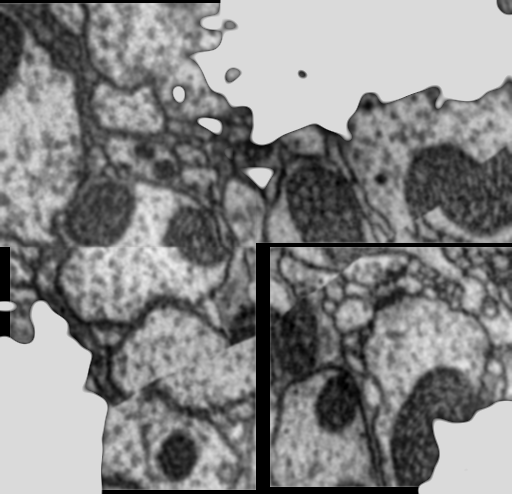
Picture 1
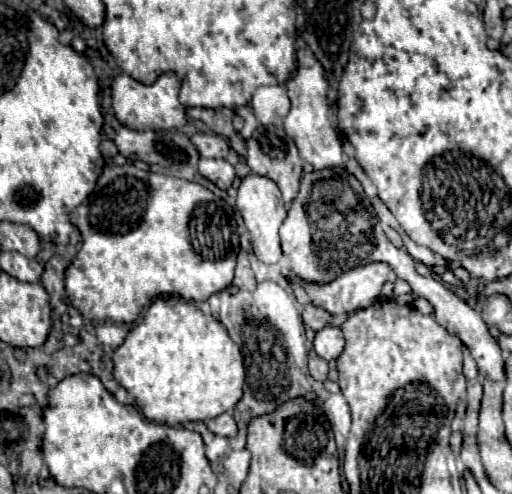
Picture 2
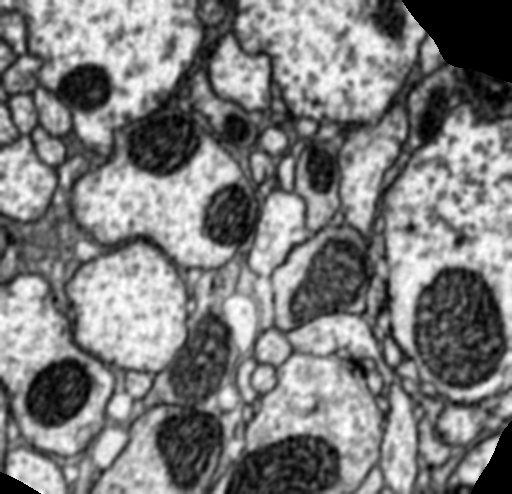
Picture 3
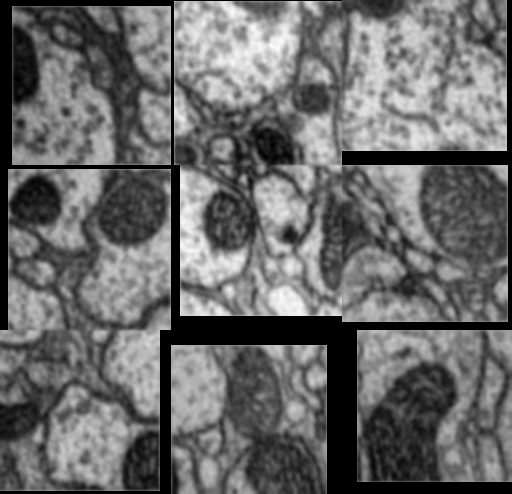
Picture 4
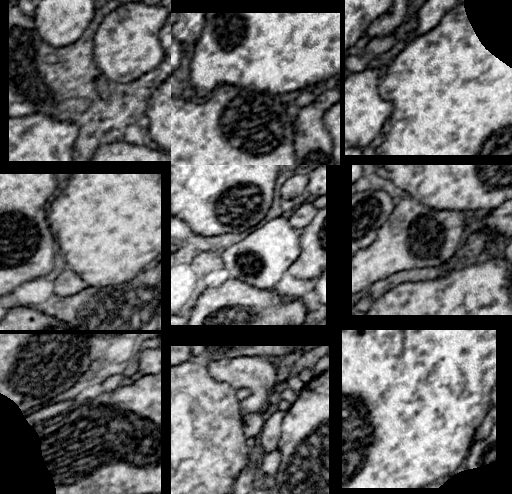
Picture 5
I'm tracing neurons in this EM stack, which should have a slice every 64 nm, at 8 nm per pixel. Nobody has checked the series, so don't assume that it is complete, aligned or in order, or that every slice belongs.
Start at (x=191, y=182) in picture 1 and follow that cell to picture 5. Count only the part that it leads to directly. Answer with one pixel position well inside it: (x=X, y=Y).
(x=294, y=187)

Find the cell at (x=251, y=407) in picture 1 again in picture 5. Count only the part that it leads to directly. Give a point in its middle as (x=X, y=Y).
(x=68, y=284)

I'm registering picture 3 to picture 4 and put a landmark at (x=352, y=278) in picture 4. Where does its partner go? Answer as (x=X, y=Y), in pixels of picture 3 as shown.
(x=323, y=332)

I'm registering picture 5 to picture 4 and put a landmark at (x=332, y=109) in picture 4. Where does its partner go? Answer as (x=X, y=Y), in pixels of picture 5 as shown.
(x=419, y=259)

